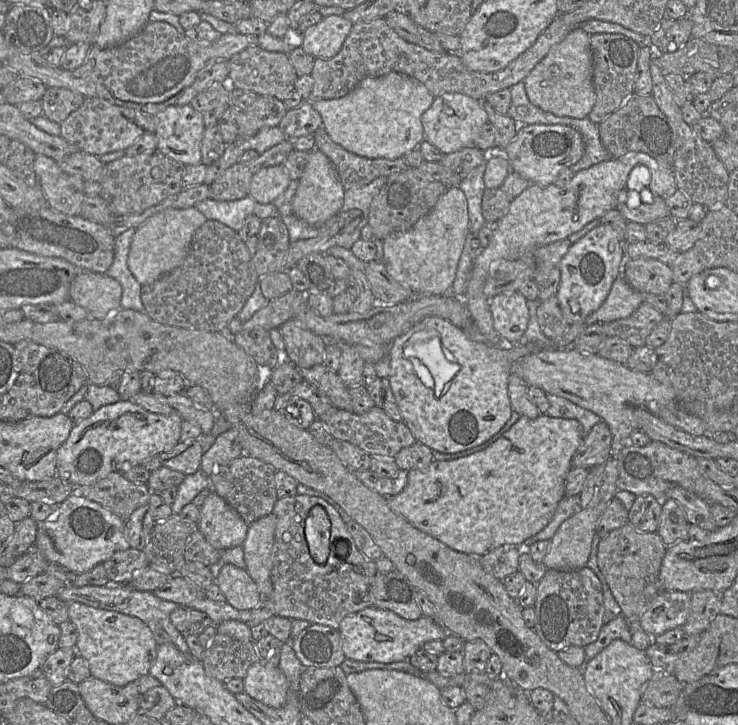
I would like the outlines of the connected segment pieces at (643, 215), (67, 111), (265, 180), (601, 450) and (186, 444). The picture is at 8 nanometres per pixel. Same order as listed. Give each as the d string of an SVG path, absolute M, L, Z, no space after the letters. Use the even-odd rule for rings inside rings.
M627 190L621 191L615 209L629 222L636 222L645 226L670 215L665 199L662 197L654 196L652 202L643 202L641 199L641 204L638 207L628 208L625 205L626 194Z
M47 88L43 98L43 115L61 125L84 102L85 97L66 88Z
M283 165L260 169L250 182L249 196L260 204L269 204L288 188L291 179Z
M604 421L595 424L583 438L572 458L572 467L590 469L600 464L607 456L611 447L612 435Z
M200 439L179 442L171 451L161 453L162 466L184 473L196 473L200 469L203 449Z

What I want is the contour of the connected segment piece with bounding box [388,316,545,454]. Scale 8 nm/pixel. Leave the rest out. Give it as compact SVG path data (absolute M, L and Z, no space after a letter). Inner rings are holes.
M429 316L395 338L388 346L390 358L388 380L403 422L416 442L429 447L432 451L444 454L458 453L483 444L504 427L513 411L508 394L512 363L542 349L545 349L542 344L534 342L510 346L501 341L499 345L488 345L473 340L466 331L447 320ZM423 322L427 323L429 330L439 335L446 354L460 365L459 372L445 385L443 393L438 398L410 368L412 362L408 360L407 352L404 355L403 348L401 348L408 340L408 336L418 332L420 323Z

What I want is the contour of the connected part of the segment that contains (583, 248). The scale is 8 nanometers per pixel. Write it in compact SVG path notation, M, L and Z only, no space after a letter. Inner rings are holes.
M600 224L571 244L560 261L560 284L556 294L563 318L569 325L583 322L603 304L613 282L620 277L623 256L623 243L609 225Z

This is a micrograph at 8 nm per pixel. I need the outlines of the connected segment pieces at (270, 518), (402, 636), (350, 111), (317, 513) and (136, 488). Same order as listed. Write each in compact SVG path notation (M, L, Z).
M273 513L249 525L242 544L246 571L256 583L263 599L273 593L271 580L272 548L277 519Z
M374 607L347 615L341 621L338 632L346 659L380 663L408 660L424 643L432 640L442 641L450 635L430 618L422 616L417 620L406 620L392 611Z
M399 72L364 78L348 95L310 101L321 115L322 127L345 150L369 159L395 160L419 147L425 139L422 115L435 96L415 78Z
M313 507L306 518L305 537L311 557L320 565L326 563L330 553L330 529L331 522L326 511Z
M111 472L93 484L77 486L76 492L109 509L126 523L137 508L149 504L151 490L147 484L127 480L123 473Z

